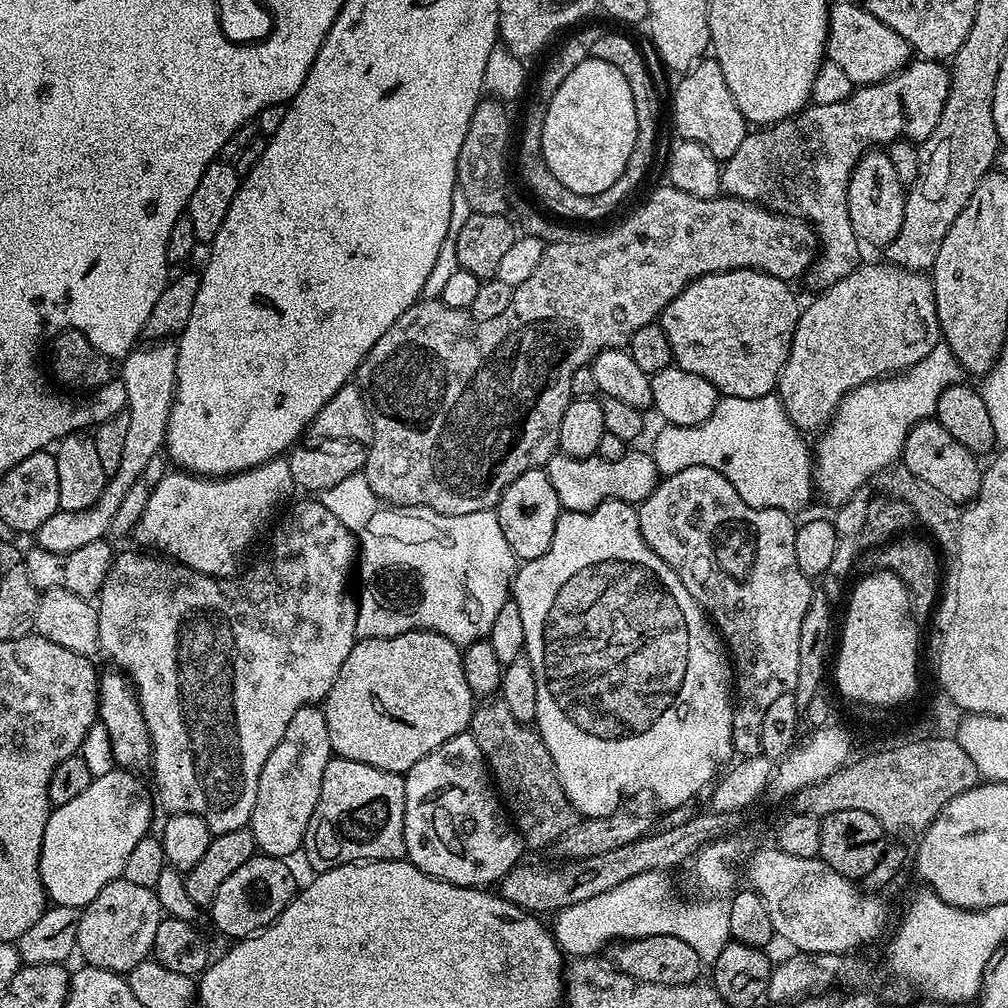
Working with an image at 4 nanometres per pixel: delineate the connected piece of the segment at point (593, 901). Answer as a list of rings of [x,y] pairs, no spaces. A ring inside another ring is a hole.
[[[663,871],[634,874],[634,878],[622,882],[622,886],[614,886],[614,890],[606,890],[606,894],[598,894],[598,898],[586,898],[586,902],[578,902],[574,906],[566,906],[555,913],[550,931],[560,945],[561,953],[572,958],[596,956],[607,949],[613,942],[622,940],[640,940],[643,936],[673,936],[682,938],[682,942],[690,942],[694,950],[698,950],[701,962],[711,962],[722,954],[722,950],[730,943],[730,906],[724,898],[704,898],[708,900],[692,900],[683,904],[672,897],[672,884]]]

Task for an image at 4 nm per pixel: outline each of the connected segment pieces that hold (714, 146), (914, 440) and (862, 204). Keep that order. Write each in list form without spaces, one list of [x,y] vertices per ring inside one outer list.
[[[704,58],[677,80],[680,81],[677,82],[676,93],[672,96],[672,124],[676,127],[677,137],[706,146],[706,150],[715,160],[728,160],[730,154],[738,151],[742,138],[748,136],[750,125],[744,119],[742,110],[738,110],[734,94],[730,94],[730,86],[726,86],[722,66],[718,66],[715,58]]]
[[[934,418],[918,422],[906,434],[904,451],[902,453],[902,467],[910,470],[914,478],[922,478],[926,486],[934,486],[938,494],[946,494],[950,502],[967,506],[978,494],[980,489],[980,477],[982,464],[979,464],[977,453],[966,450],[958,438],[954,438],[947,432],[946,426],[942,426]]]
[[[865,151],[854,166],[848,183],[850,226],[854,226],[857,240],[865,245],[880,244],[880,246],[887,246],[890,242],[894,242],[898,230],[902,230],[905,195],[906,185],[898,178],[887,151]]]

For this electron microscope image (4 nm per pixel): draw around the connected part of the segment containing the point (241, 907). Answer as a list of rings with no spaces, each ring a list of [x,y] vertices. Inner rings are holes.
[[[263,854],[242,862],[242,866],[222,882],[218,894],[214,894],[210,905],[213,926],[224,936],[243,938],[254,936],[274,923],[298,891],[296,876],[288,864],[291,863],[287,859]]]

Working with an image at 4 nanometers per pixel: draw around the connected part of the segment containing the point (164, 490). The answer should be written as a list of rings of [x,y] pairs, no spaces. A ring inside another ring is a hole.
[[[284,458],[267,460],[248,472],[237,472],[235,476],[219,478],[197,476],[183,470],[170,472],[161,475],[157,479],[161,480],[157,482],[156,488],[154,484],[149,491],[146,510],[142,512],[142,518],[135,526],[134,537],[136,536],[140,544],[156,544],[157,553],[175,560],[178,564],[217,578],[232,578],[241,571],[245,563],[244,551],[259,538],[264,527],[269,527],[270,521],[277,515],[276,507],[294,492],[290,466]]]

